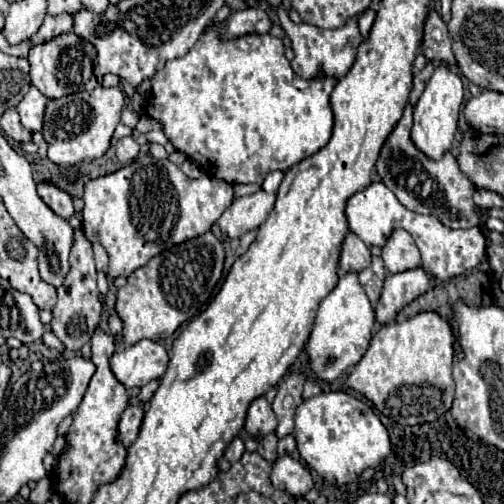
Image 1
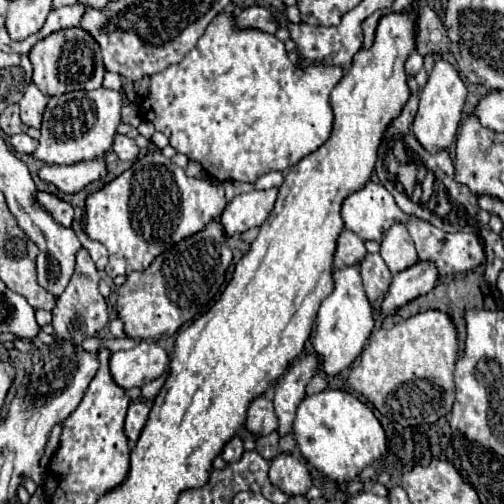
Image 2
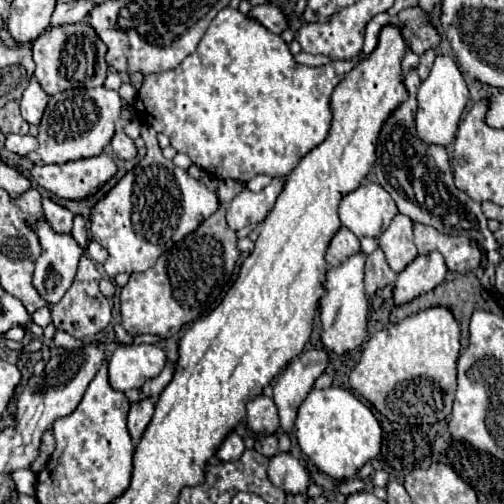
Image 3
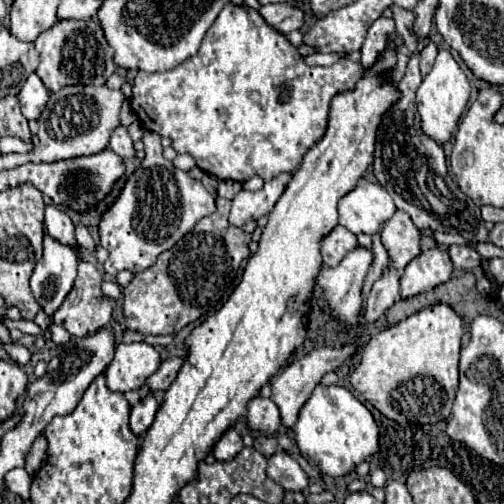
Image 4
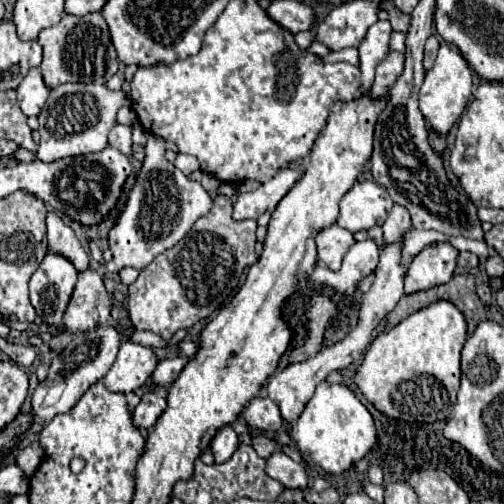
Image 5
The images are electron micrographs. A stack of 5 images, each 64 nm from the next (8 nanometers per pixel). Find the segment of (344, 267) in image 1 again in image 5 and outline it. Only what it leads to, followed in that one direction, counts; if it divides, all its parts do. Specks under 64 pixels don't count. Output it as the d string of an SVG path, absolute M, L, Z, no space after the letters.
M332 224L330 228L324 228L322 232L318 232L316 236L316 244L318 244L318 258L320 262L324 262L330 270L338 270L342 264L344 254L348 252L348 248L354 244L354 236L340 228L338 224Z

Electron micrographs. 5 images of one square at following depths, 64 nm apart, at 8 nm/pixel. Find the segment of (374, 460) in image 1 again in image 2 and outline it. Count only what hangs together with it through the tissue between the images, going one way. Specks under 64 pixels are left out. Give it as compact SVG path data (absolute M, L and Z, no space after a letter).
M324 390L306 396L296 412L294 438L306 462L338 484L354 480L386 452L386 434L374 412L344 390Z

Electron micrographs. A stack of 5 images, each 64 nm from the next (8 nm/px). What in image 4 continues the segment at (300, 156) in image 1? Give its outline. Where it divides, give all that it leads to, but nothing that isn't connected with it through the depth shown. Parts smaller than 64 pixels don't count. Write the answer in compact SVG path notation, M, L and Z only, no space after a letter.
M226 4L214 26L208 28L196 56L168 72L138 72L130 106L146 130L170 138L176 152L190 154L200 170L220 180L246 182L252 176L272 180L282 172L296 172L306 150L326 132L330 100L338 92L354 88L360 72L360 62L350 58L340 58L328 68L306 66L286 36L270 28L256 10Z

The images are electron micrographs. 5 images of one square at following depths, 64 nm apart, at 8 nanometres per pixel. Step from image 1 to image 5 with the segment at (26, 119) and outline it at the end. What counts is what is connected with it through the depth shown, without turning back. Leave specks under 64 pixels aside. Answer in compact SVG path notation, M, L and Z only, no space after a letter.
M32 68L28 72L28 76L20 82L16 92L18 92L20 108L26 116L38 116L44 102L48 100L48 88L46 88L38 68Z

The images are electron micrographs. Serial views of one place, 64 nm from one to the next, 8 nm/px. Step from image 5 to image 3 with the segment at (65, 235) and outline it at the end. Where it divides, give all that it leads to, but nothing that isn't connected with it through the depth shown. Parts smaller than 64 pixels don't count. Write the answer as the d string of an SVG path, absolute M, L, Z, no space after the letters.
M42 198L42 208L44 208L46 220L52 224L52 228L56 232L66 232L66 234L72 232L72 218L74 218L74 214L68 208L52 202L50 198Z

